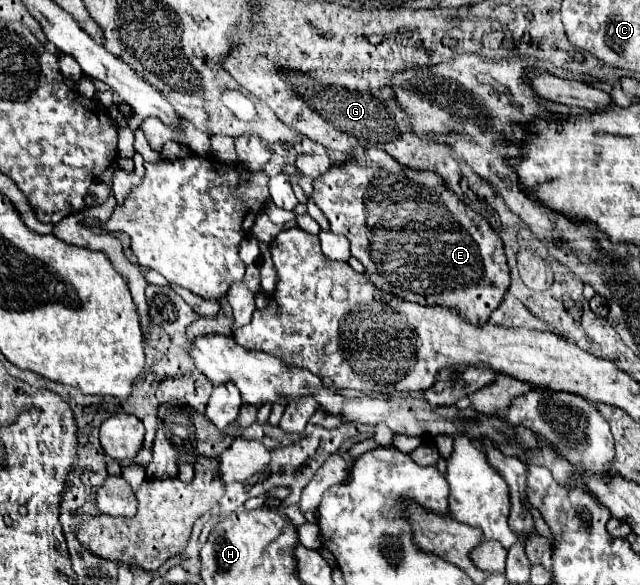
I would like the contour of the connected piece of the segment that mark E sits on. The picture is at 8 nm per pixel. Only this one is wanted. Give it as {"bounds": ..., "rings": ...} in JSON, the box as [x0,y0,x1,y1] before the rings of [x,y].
{"bounds":[311,148,509,324],"rings":[[[355,148],[353,156],[343,162],[343,164],[333,164],[325,174],[317,176],[313,180],[313,194],[311,194],[313,202],[323,210],[323,214],[329,218],[331,222],[331,230],[335,234],[343,234],[349,238],[351,242],[351,254],[355,258],[359,258],[365,266],[365,274],[369,276],[369,280],[379,288],[379,290],[387,290],[389,294],[401,294],[399,298],[403,300],[417,300],[421,304],[443,304],[443,306],[453,306],[457,308],[471,324],[485,324],[491,316],[491,312],[501,304],[507,288],[509,288],[509,266],[507,266],[507,258],[505,258],[505,250],[503,250],[503,240],[499,236],[495,236],[495,230],[491,228],[491,224],[485,220],[483,214],[475,212],[471,206],[467,206],[465,202],[461,202],[457,198],[457,194],[453,190],[447,190],[447,182],[443,182],[443,178],[439,178],[439,174],[435,174],[433,170],[411,170],[407,166],[399,166],[399,162],[389,156],[387,152],[379,150],[379,148]]]}

